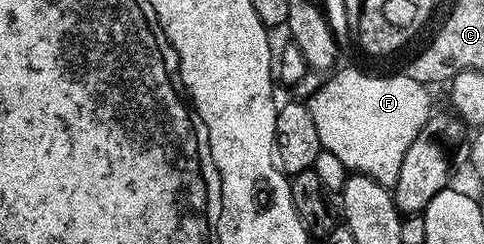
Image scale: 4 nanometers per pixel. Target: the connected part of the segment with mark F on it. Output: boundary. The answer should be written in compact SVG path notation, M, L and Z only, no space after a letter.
M339 68L328 78L331 79L306 103L317 128L320 147L333 152L333 156L337 156L337 160L345 164L348 172L368 174L370 178L377 180L377 184L394 187L397 172L401 172L401 160L405 160L409 144L413 144L417 132L421 132L433 113L431 98L427 95L428 87L407 77L403 72L393 75L392 78L378 78L375 74Z

